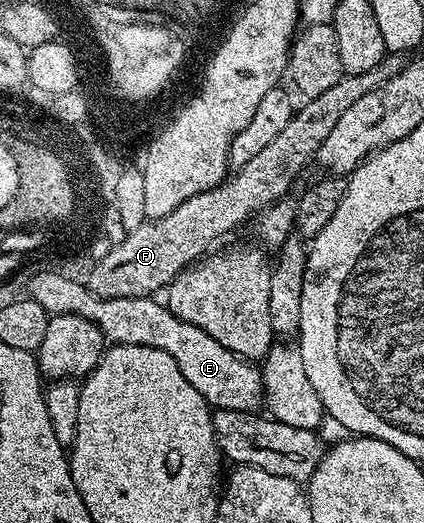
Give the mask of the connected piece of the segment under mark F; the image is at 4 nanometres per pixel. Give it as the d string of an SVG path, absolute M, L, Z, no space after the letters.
M386 53L385 58L370 71L342 75L334 87L304 101L282 132L241 170L226 177L215 189L191 196L190 200L179 204L167 216L147 220L139 228L128 231L123 241L110 247L108 253L102 259L100 257L91 271L86 273L85 283L89 291L99 299L129 299L152 297L160 289L162 291L168 287L182 270L196 263L215 240L233 231L247 217L254 217L284 199L295 177L309 160L314 159L321 143L335 128L343 112L347 112L359 97L397 76L406 63L404 55Z

